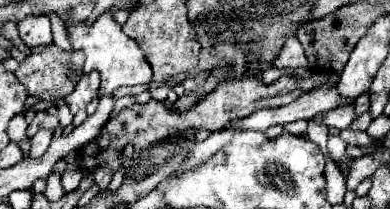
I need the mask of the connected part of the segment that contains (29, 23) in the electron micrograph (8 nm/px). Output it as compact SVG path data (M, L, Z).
M28 16L18 24L18 32L22 42L28 48L36 46L48 46L52 42L52 30L50 30L50 18L48 16Z

